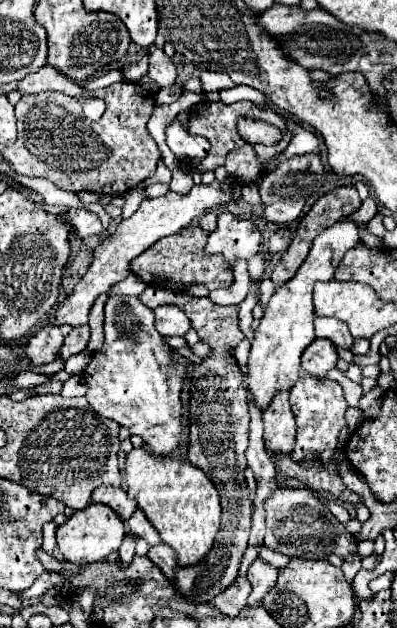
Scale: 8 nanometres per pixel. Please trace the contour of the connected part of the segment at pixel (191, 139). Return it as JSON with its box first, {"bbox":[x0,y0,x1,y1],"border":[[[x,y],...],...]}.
{"bbox":[166,119,210,161],"border":[[[172,119],[172,123],[166,127],[166,137],[168,137],[168,147],[170,151],[180,159],[180,161],[190,161],[190,159],[204,159],[208,155],[210,143],[204,137],[190,135],[178,119]]]}

